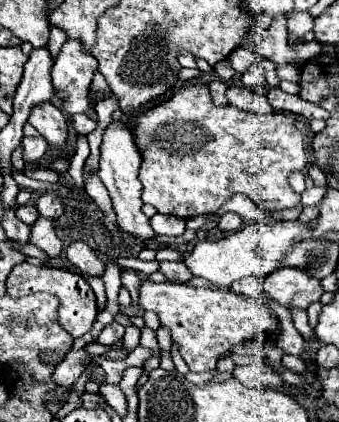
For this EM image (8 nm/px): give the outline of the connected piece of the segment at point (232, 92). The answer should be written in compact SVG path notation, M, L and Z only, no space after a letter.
M230 87L226 91L226 99L230 105L246 109L246 111L256 111L256 113L270 113L272 107L264 95L258 95L246 87Z

